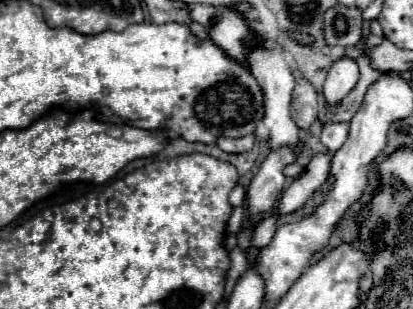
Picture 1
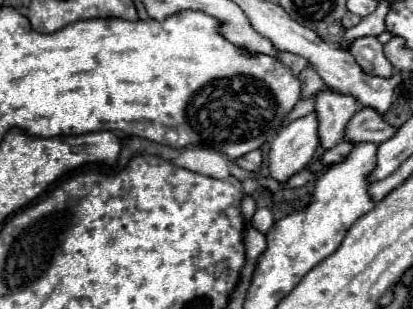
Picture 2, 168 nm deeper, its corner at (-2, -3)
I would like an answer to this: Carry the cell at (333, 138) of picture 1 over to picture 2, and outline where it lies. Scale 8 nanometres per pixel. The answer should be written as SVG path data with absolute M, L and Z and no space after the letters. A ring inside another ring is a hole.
M363 107L347 123L343 141L349 141L349 143L371 141L371 143L379 145L379 143L391 139L395 133L397 133L397 127L389 125L381 113L377 113L371 107Z

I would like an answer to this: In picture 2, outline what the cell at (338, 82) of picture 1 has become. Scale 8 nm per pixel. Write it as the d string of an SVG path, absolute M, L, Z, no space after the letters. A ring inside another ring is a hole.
M325 89L315 99L315 113L319 119L319 139L325 149L335 147L349 119L361 109L355 97L347 93L335 93L333 89Z

